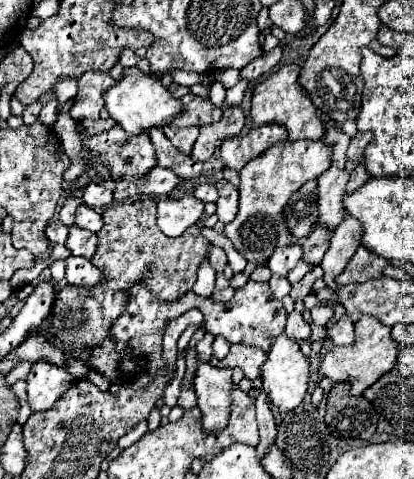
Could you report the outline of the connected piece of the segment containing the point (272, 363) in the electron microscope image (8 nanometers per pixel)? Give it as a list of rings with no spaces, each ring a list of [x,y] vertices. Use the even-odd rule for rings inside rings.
[[[285,333],[279,335],[279,339],[273,339],[271,351],[267,355],[267,361],[261,371],[263,389],[269,393],[269,401],[283,413],[291,413],[303,403],[303,397],[307,393],[307,385],[311,381],[311,365],[309,359],[301,353],[299,345],[289,339]]]

